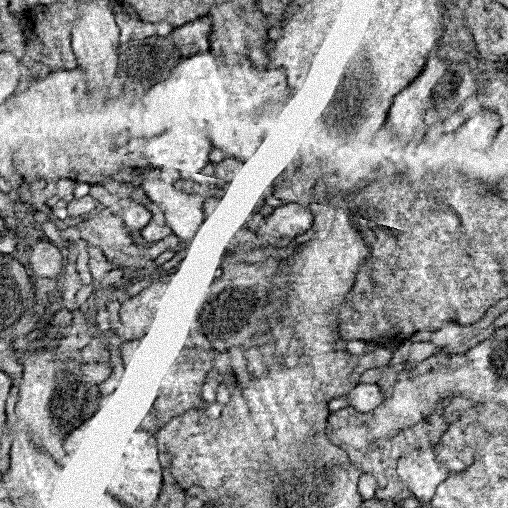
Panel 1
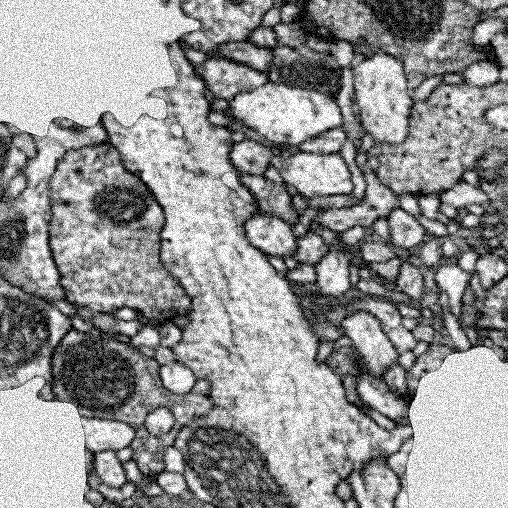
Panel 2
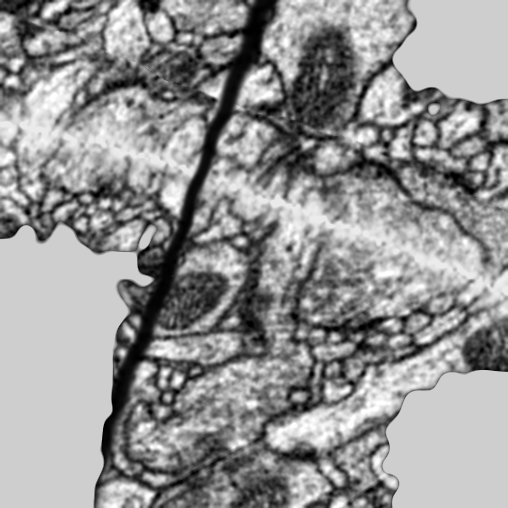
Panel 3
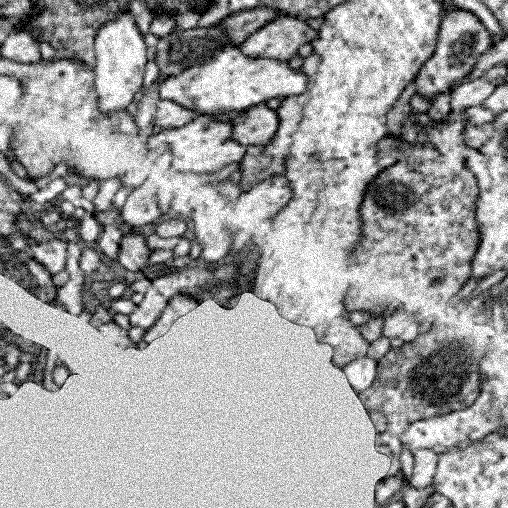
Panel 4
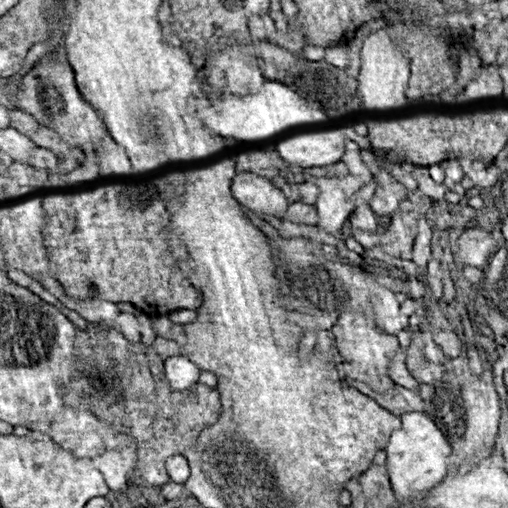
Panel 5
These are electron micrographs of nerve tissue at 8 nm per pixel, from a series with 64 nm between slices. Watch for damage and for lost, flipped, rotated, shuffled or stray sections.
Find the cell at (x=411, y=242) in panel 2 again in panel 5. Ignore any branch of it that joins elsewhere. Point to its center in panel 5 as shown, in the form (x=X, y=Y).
(x=388, y=196)

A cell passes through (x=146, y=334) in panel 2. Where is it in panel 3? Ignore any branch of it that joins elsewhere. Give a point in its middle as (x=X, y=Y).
(x=398, y=340)

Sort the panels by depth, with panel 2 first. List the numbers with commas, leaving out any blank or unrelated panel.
2, 4, 5, 1, 3

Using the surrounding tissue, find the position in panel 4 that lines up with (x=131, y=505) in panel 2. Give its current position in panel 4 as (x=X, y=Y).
(x=404, y=507)

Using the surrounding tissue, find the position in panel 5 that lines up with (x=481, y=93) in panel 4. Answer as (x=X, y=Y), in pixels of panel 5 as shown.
(x=30, y=134)

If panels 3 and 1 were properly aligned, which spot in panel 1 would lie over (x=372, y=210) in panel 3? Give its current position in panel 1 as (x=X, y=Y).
(x=388, y=214)

